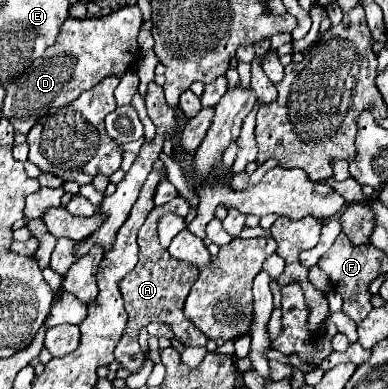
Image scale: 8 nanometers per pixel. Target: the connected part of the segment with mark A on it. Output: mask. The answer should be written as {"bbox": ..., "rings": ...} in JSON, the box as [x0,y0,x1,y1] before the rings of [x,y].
{"bbox":[115,197,207,369],"rings":[[[177,197],[175,201],[170,201],[167,205],[155,207],[149,213],[145,225],[139,229],[139,263],[119,283],[119,291],[121,291],[121,297],[125,301],[125,311],[129,313],[129,321],[127,321],[125,333],[123,333],[123,337],[121,337],[121,341],[119,341],[117,349],[115,349],[115,359],[125,369],[137,369],[137,367],[143,365],[141,363],[143,353],[141,353],[137,337],[139,337],[141,327],[149,325],[151,321],[167,323],[173,329],[175,339],[181,341],[187,347],[191,347],[191,345],[201,347],[201,345],[207,343],[207,337],[201,331],[197,331],[197,327],[183,315],[183,301],[185,301],[189,289],[193,287],[193,283],[197,281],[199,269],[193,267],[191,263],[181,263],[179,259],[173,259],[169,255],[169,251],[161,247],[159,237],[157,237],[157,221],[159,221],[159,217],[163,217],[167,213],[187,215],[188,211],[189,203],[183,201],[181,197]]]}

